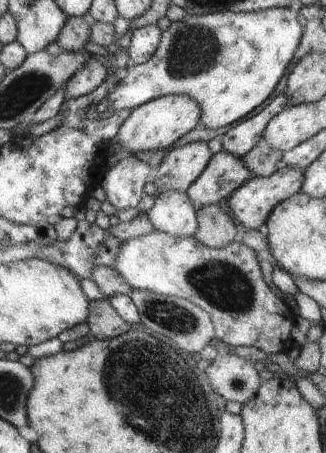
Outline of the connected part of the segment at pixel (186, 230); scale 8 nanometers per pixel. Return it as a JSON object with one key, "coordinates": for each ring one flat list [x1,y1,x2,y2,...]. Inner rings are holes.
{"coordinates":[[168,190,156,195,147,216,155,226,155,231,187,238,194,236,198,228,197,212,198,209,187,192]]}

